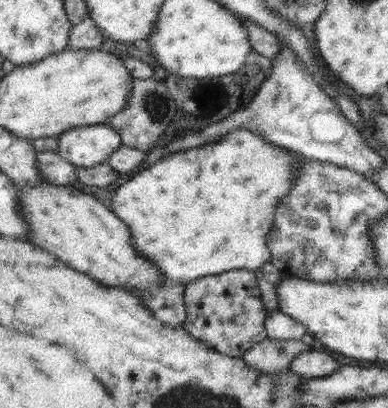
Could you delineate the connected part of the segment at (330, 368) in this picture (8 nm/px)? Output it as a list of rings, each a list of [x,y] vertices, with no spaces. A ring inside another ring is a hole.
[[[311,349],[310,351],[302,351],[290,363],[287,370],[298,372],[306,378],[318,378],[332,375],[336,369],[340,369],[340,366],[333,353]]]

